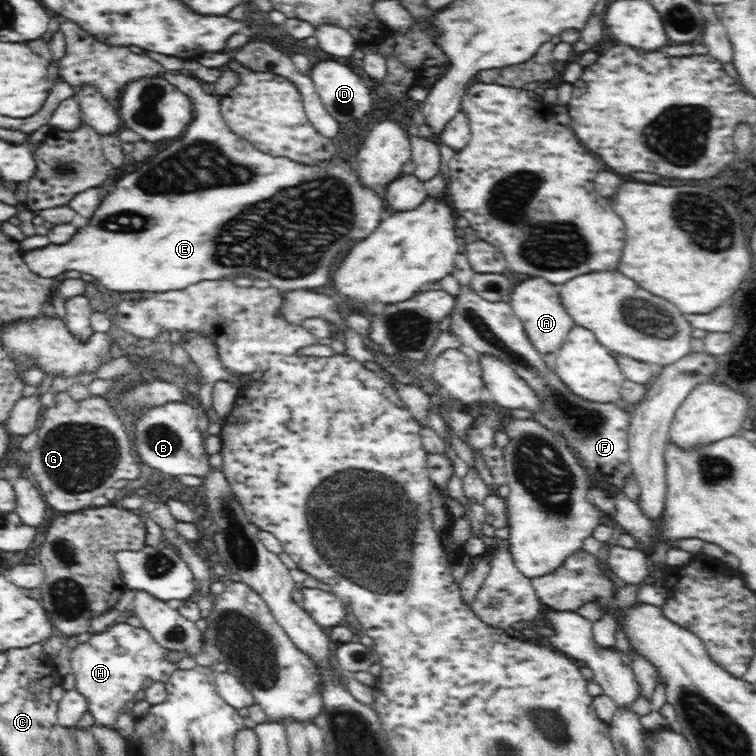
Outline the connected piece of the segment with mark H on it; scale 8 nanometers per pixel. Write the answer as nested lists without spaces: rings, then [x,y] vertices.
[[[122,619],[106,631],[94,633],[88,642],[78,643],[74,648],[74,688],[86,697],[94,725],[116,731],[116,721],[123,714],[125,704],[136,696],[145,680],[164,684],[180,669],[180,662],[171,662],[167,658],[172,650],[159,646],[153,639],[146,629],[136,629]]]

